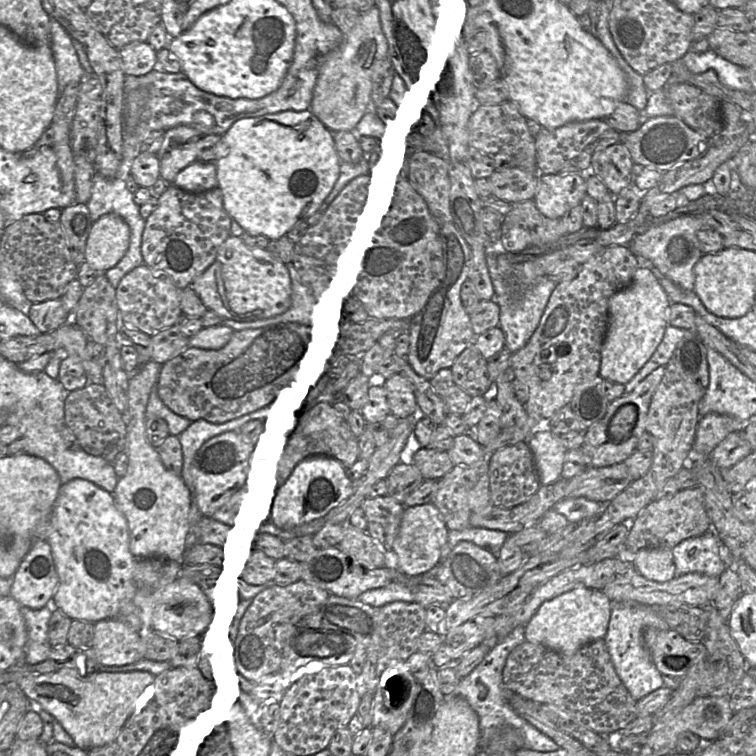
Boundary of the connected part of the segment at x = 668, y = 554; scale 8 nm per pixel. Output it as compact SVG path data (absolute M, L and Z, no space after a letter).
M643 548L631 558L635 569L649 580L667 582L677 576L672 549Z

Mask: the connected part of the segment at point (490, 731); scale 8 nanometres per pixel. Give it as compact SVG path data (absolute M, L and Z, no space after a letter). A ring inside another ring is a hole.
M525 625L517 626L506 638L500 641L484 659L455 687L452 697L460 697L466 700L479 717L481 732L481 749L484 745L504 727L512 727L519 730L524 739L524 748L538 752L551 752L559 746L548 736L519 716L508 703L508 690L503 682L503 669L510 652L525 641Z

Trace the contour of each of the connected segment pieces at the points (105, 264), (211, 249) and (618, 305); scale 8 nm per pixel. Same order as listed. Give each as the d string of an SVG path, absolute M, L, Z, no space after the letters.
M105 214L92 225L86 242L85 262L104 273L123 258L129 242L128 224L117 214Z
M171 185L146 220L141 243L144 264L168 277L180 289L191 287L195 278L215 261L220 246L231 235L231 222L219 187L190 193Z
M639 267L631 284L609 299L608 329L601 349L600 377L625 385L635 376L663 339L670 304L653 272Z

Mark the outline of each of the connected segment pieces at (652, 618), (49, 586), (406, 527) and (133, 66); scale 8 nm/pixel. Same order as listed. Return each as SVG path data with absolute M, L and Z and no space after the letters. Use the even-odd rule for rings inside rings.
M641 603L612 604L608 630L603 640L617 675L636 701L664 685L662 675L656 668L643 641L643 632L646 628L670 629L657 613L656 607Z
M35 540L12 577L10 596L21 606L42 609L53 599L58 582L51 546Z
M432 504L405 507L399 532L394 541L391 559L405 576L417 577L429 572L440 563L441 552L448 541L449 530L438 509Z
M147 41L131 42L119 51L126 76L142 76L158 66L157 51Z

